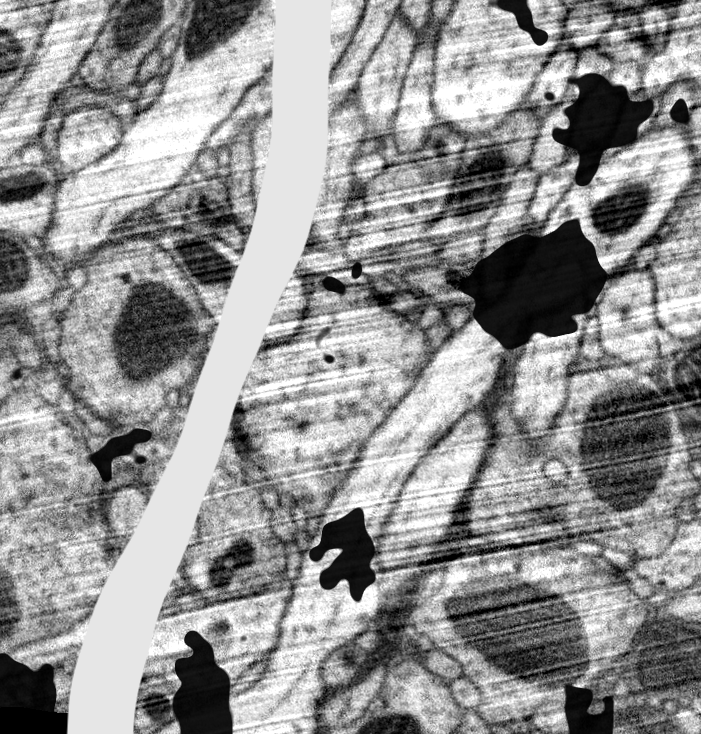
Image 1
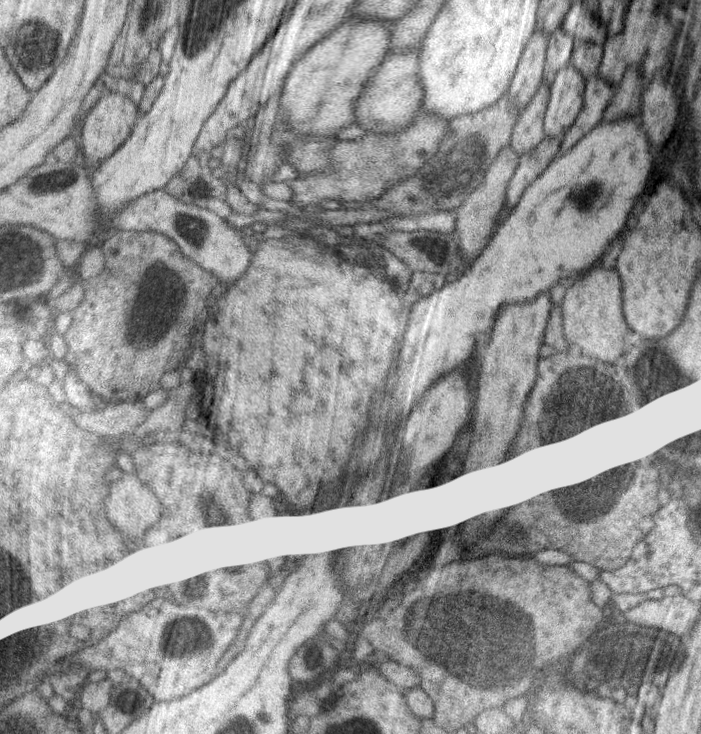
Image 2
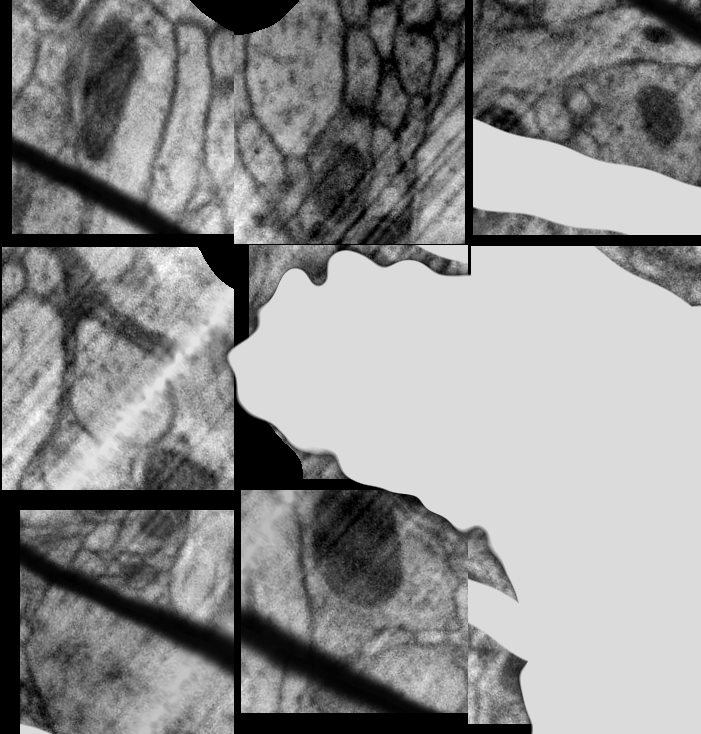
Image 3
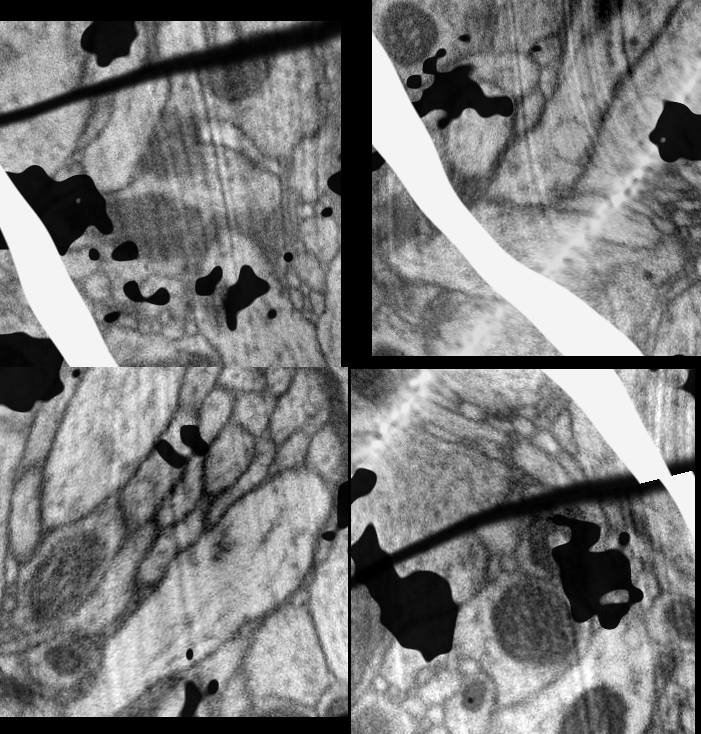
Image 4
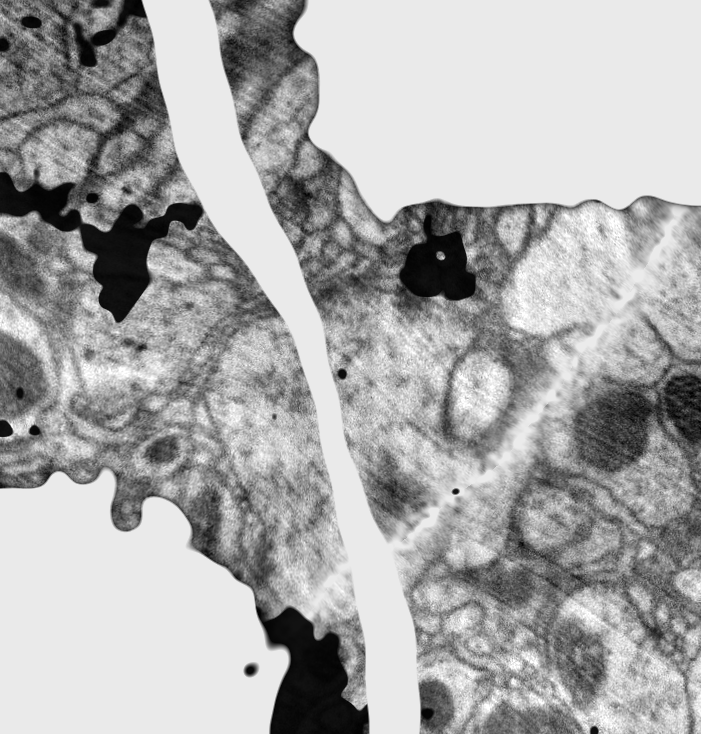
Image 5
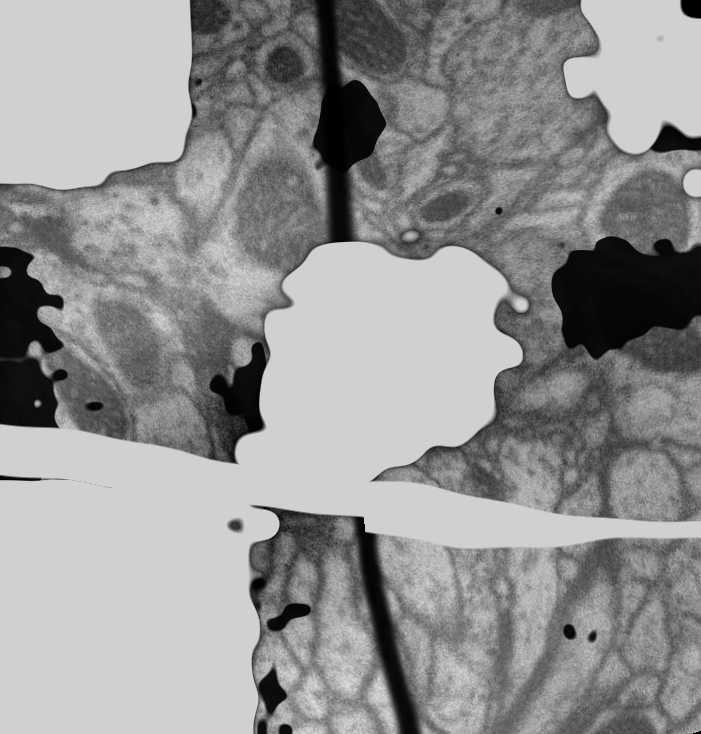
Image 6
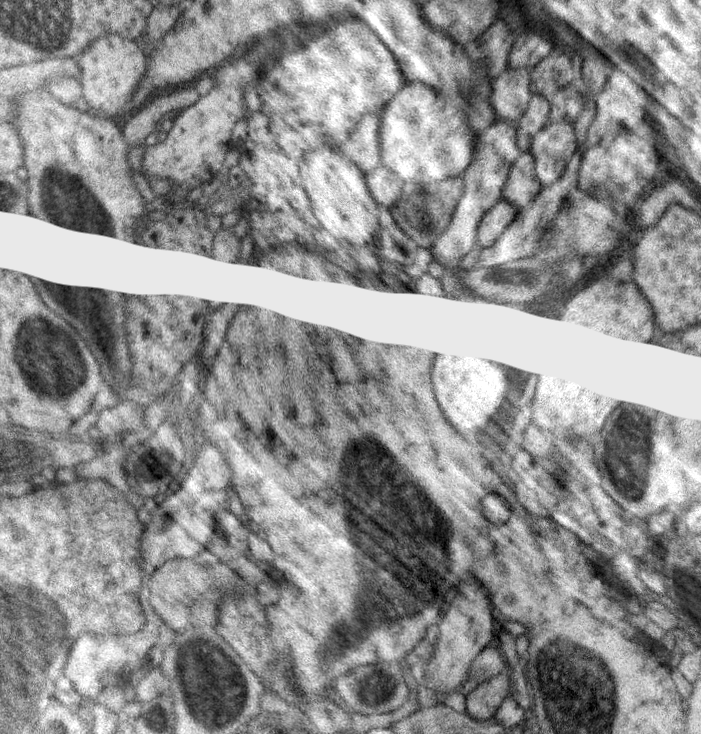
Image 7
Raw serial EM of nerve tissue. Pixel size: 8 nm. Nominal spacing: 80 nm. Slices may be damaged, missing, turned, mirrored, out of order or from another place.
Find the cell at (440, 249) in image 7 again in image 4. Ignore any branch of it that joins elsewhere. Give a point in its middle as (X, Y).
(164, 468)

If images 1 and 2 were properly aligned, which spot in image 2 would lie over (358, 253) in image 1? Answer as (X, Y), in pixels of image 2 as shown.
(301, 208)

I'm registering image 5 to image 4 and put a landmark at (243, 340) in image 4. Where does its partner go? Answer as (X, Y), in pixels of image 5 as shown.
(601, 701)

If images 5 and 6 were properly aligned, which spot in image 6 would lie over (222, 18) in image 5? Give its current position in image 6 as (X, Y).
(620, 675)

